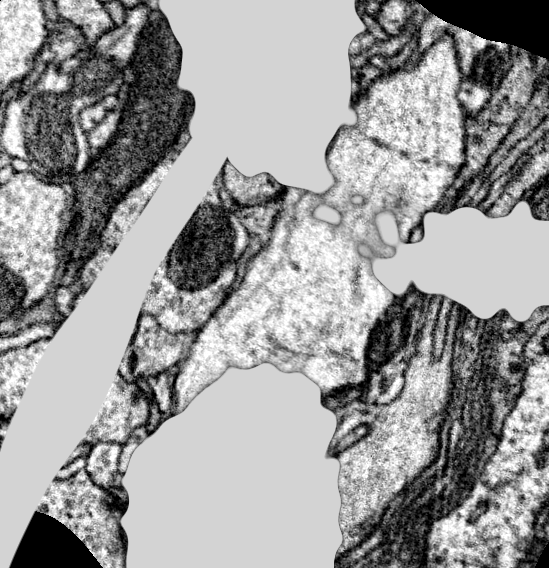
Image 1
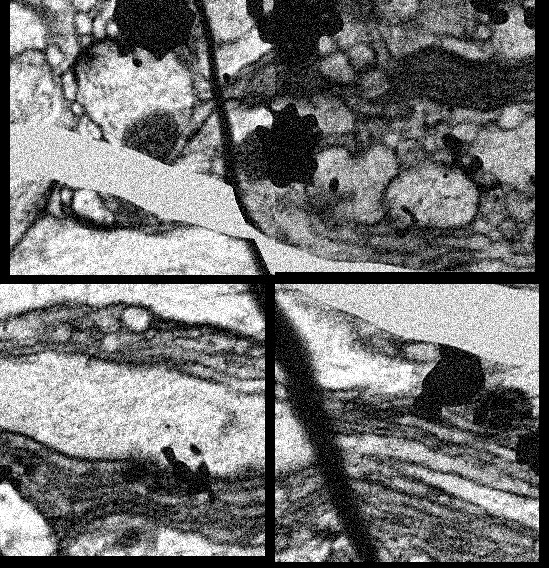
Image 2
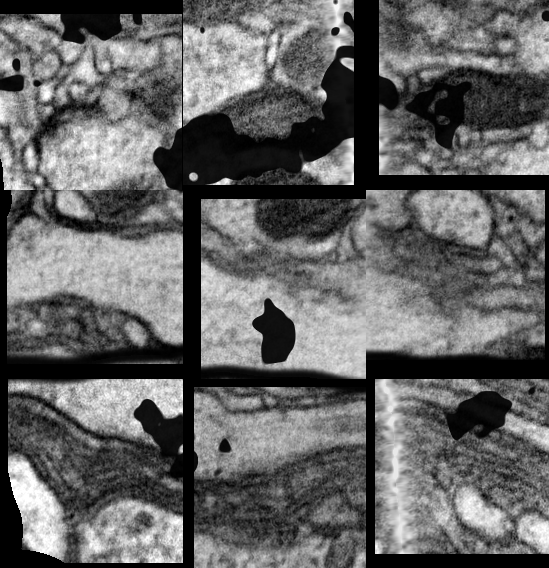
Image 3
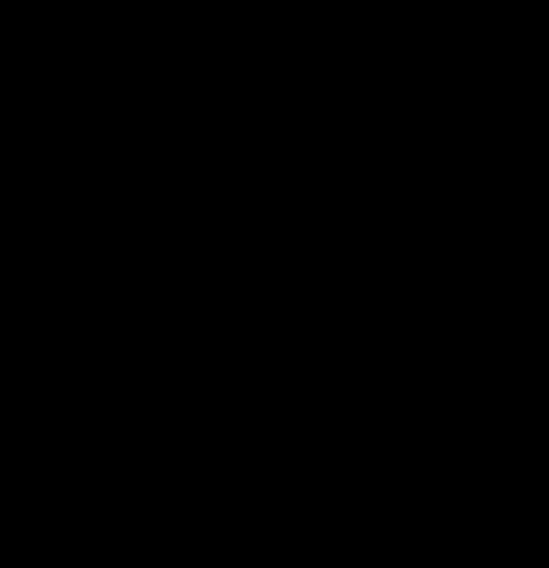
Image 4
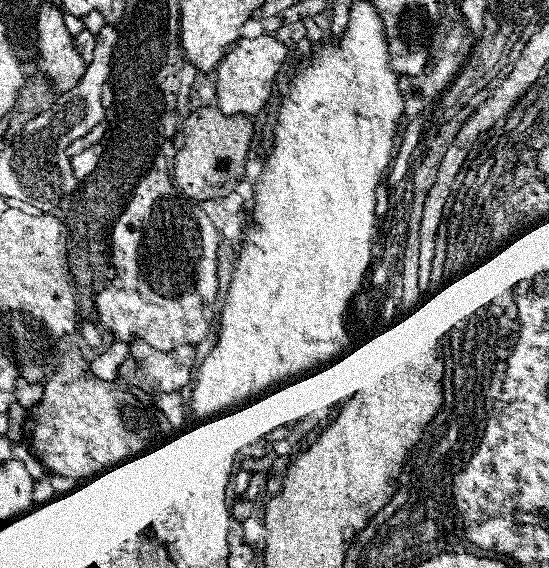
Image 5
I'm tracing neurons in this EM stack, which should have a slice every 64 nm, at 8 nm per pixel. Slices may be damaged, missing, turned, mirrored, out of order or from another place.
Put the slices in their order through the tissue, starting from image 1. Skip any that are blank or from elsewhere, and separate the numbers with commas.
1, 5, 3, 2

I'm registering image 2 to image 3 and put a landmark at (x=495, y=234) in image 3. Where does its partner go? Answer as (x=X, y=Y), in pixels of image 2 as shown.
(x=480, y=213)

